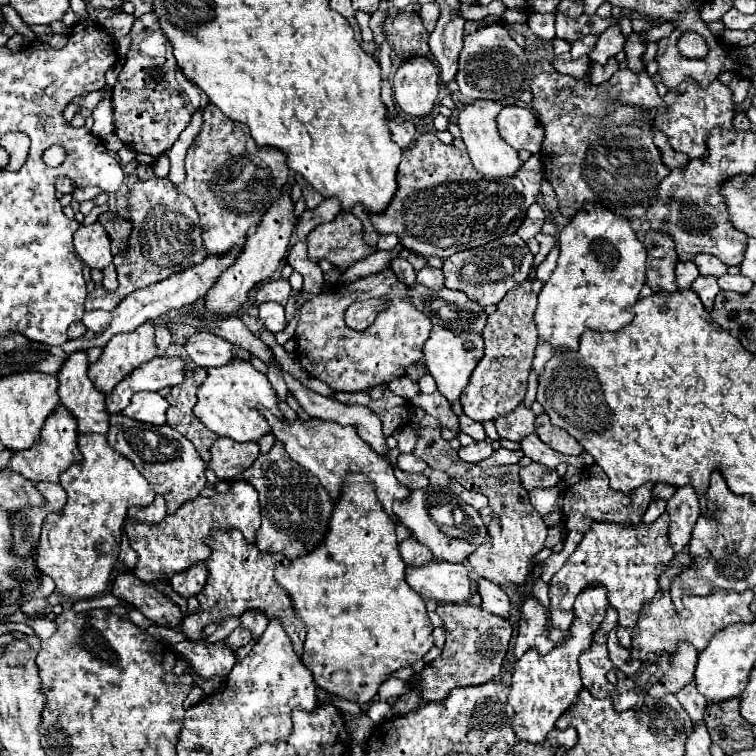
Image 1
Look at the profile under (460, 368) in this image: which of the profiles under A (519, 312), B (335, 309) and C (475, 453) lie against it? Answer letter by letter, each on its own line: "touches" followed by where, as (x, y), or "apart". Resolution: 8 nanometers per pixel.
A: touches (475, 365)
B: touches (425, 343)
C: apart

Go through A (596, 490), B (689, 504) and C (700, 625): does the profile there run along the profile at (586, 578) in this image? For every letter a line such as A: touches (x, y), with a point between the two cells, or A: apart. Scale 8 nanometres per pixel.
A: touches (583, 537)
B: touches (667, 532)
C: touches (643, 608)

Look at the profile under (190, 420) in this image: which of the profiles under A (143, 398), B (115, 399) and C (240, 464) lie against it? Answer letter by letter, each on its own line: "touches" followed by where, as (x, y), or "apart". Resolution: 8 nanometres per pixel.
A: touches (167, 409)
B: touches (182, 380)
C: touches (209, 449)

